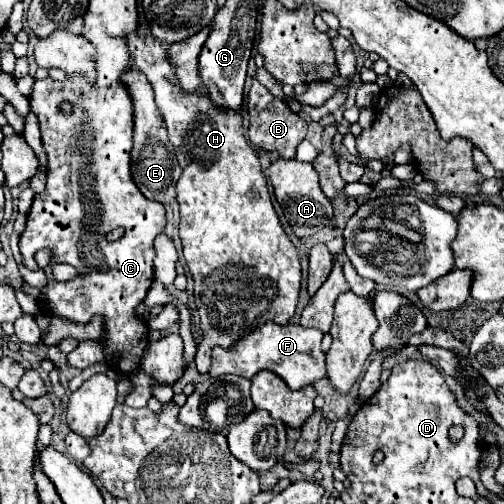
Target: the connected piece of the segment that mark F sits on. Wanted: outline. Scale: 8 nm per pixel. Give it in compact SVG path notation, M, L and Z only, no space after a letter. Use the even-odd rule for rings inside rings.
M268 322L256 328L246 338L238 340L228 350L214 348L210 376L218 378L224 374L238 374L244 378L252 378L260 370L270 370L276 376L280 376L292 390L300 390L326 376L324 352L320 350L320 342L322 342L322 332L316 328L304 328L296 324L278 326L278 324Z

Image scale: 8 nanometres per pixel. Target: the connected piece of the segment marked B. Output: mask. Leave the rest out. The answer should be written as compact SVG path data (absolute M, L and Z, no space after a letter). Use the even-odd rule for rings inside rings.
M254 80L252 88L248 92L248 114L250 114L248 136L250 136L252 146L256 146L258 150L264 150L264 152L278 152L280 158L296 156L296 146L304 140L308 126L282 100L274 98L258 80Z

